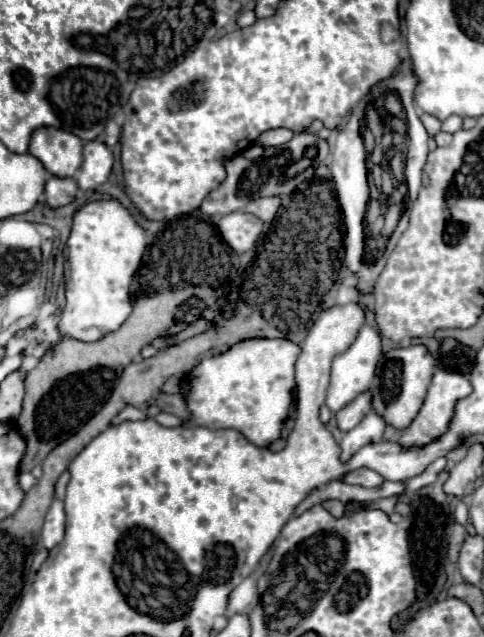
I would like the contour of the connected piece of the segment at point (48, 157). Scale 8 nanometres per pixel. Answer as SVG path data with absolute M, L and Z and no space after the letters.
M53 126L33 130L29 142L29 154L39 158L45 170L59 178L73 176L81 168L81 150L81 138Z

